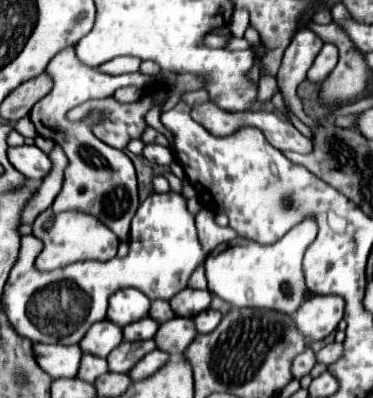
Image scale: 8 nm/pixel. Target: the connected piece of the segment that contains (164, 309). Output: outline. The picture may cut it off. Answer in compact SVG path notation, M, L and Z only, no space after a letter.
M158 299L158 301L152 301L152 309L148 311L148 317L152 317L154 321L164 323L164 321L176 317L176 315L174 315L174 311L170 309L170 303L168 303L168 301L160 301L160 299Z

